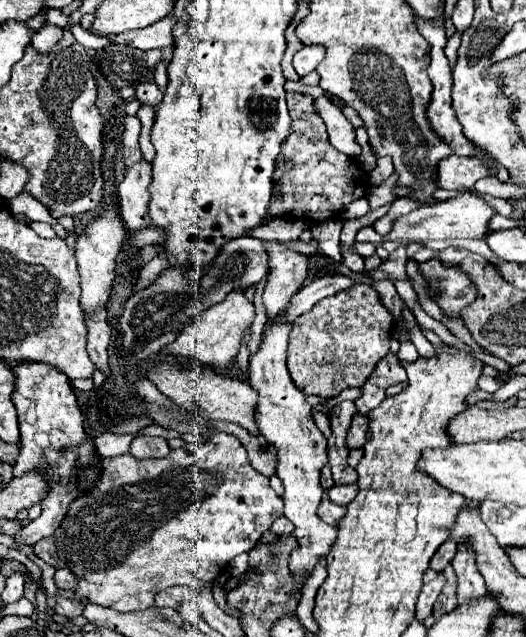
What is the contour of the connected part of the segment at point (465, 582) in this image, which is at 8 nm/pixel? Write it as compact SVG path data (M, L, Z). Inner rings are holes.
M468 542L458 544L458 552L452 560L452 566L458 576L458 604L486 592L484 578L478 574L476 568L476 552Z

